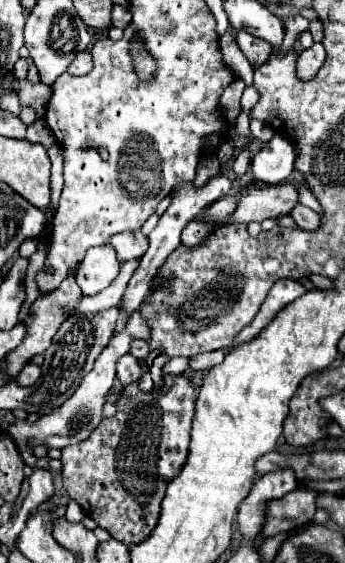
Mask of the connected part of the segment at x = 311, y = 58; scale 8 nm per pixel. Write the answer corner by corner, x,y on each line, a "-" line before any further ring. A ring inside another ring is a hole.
314,43
310,49
304,49
298,55
298,63
296,63
298,79
302,79
302,81
312,79
324,65
324,59
326,59
326,51
324,51
322,43

